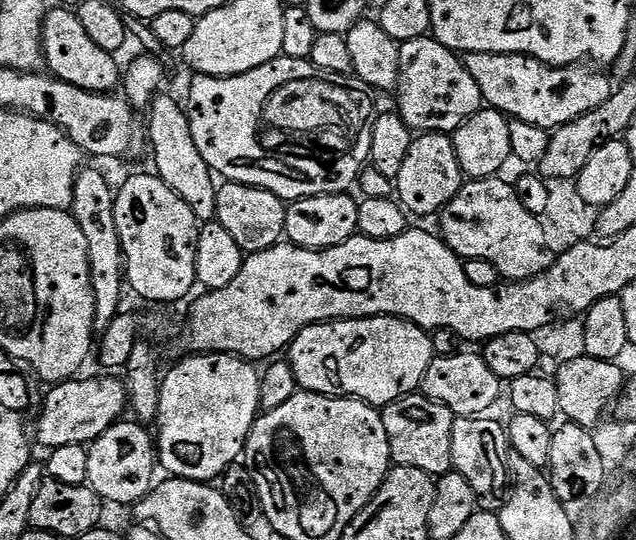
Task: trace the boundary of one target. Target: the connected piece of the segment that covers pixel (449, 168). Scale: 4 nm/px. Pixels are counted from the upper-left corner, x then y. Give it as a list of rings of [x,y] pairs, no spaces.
[[[420,133],[409,147],[409,156],[401,167],[401,175],[393,178],[393,189],[397,200],[408,214],[427,217],[442,213],[465,183],[461,167],[457,163],[457,151],[451,137],[445,133]]]

